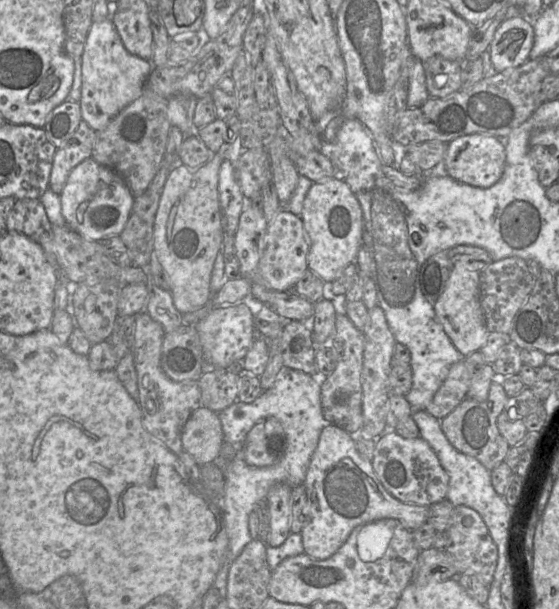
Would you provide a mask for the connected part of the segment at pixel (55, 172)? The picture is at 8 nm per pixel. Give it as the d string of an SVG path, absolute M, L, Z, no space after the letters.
M82 120L67 142L56 150L49 179L49 188L53 192L60 195L72 169L92 157L96 134Z

